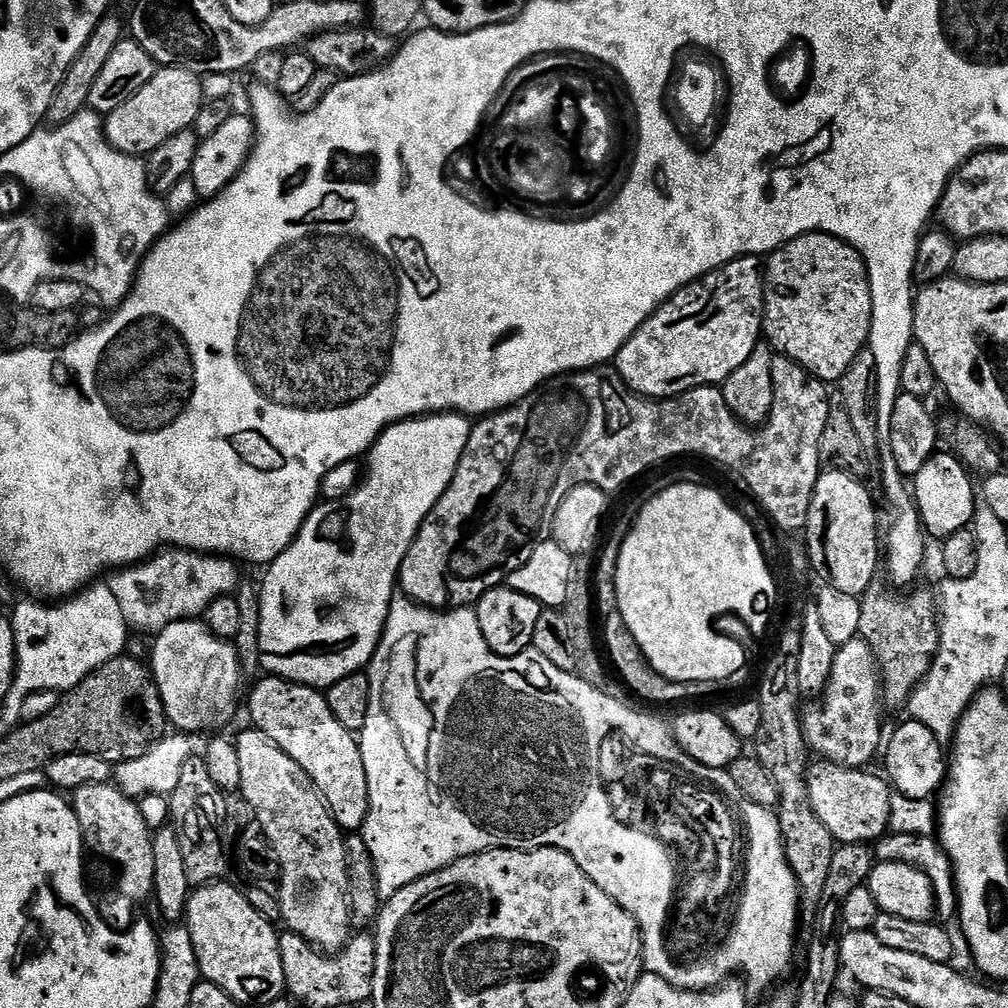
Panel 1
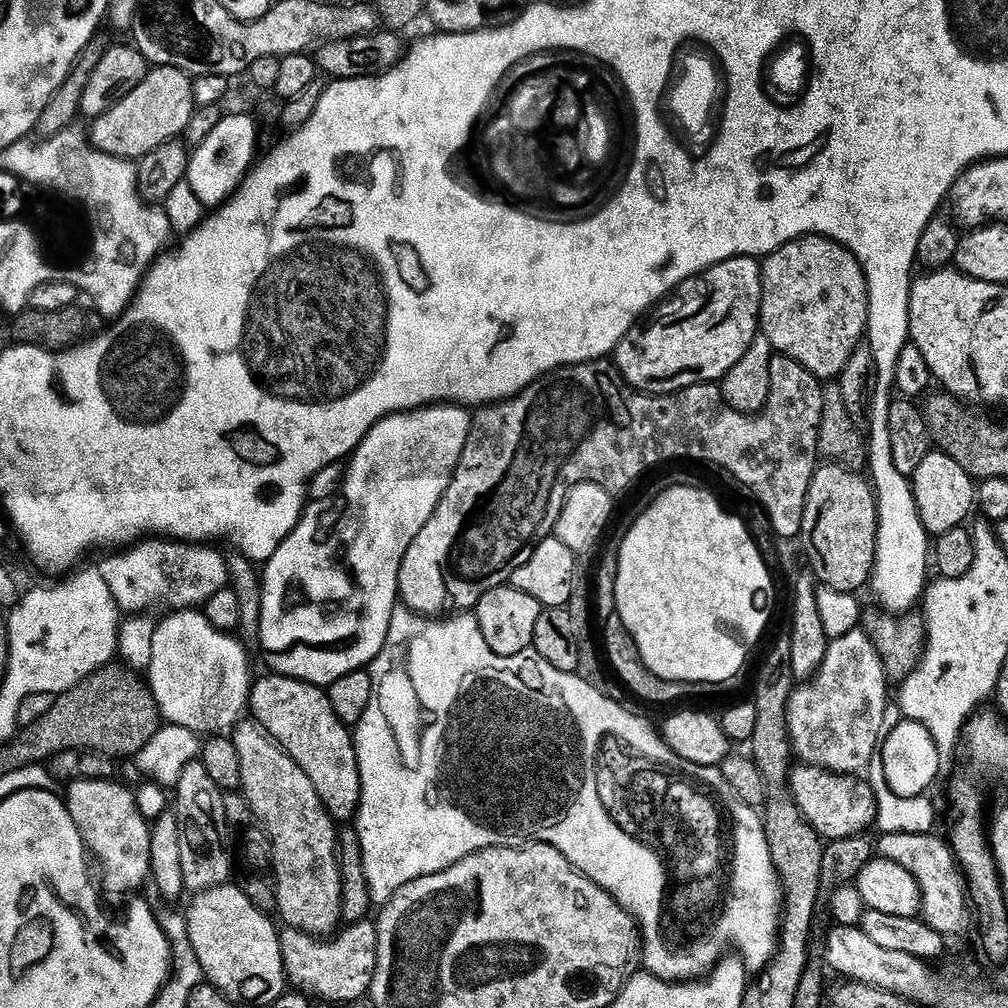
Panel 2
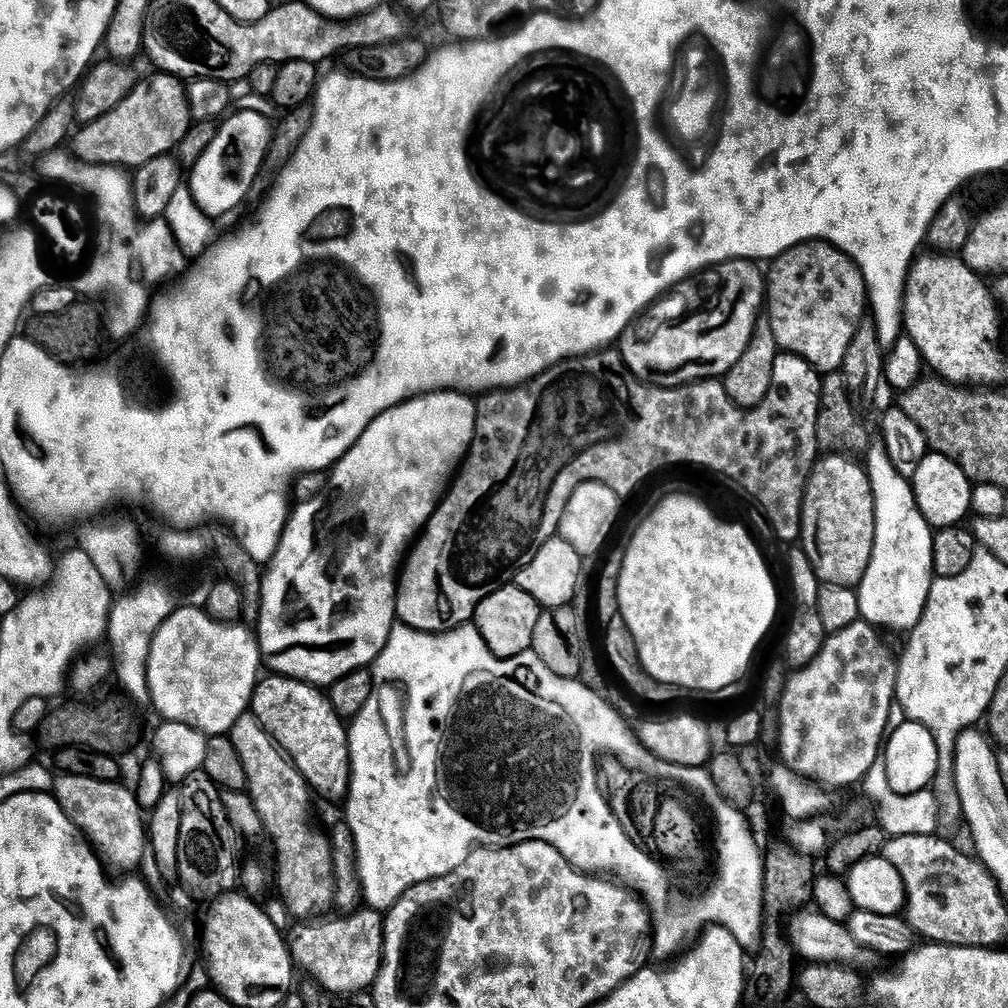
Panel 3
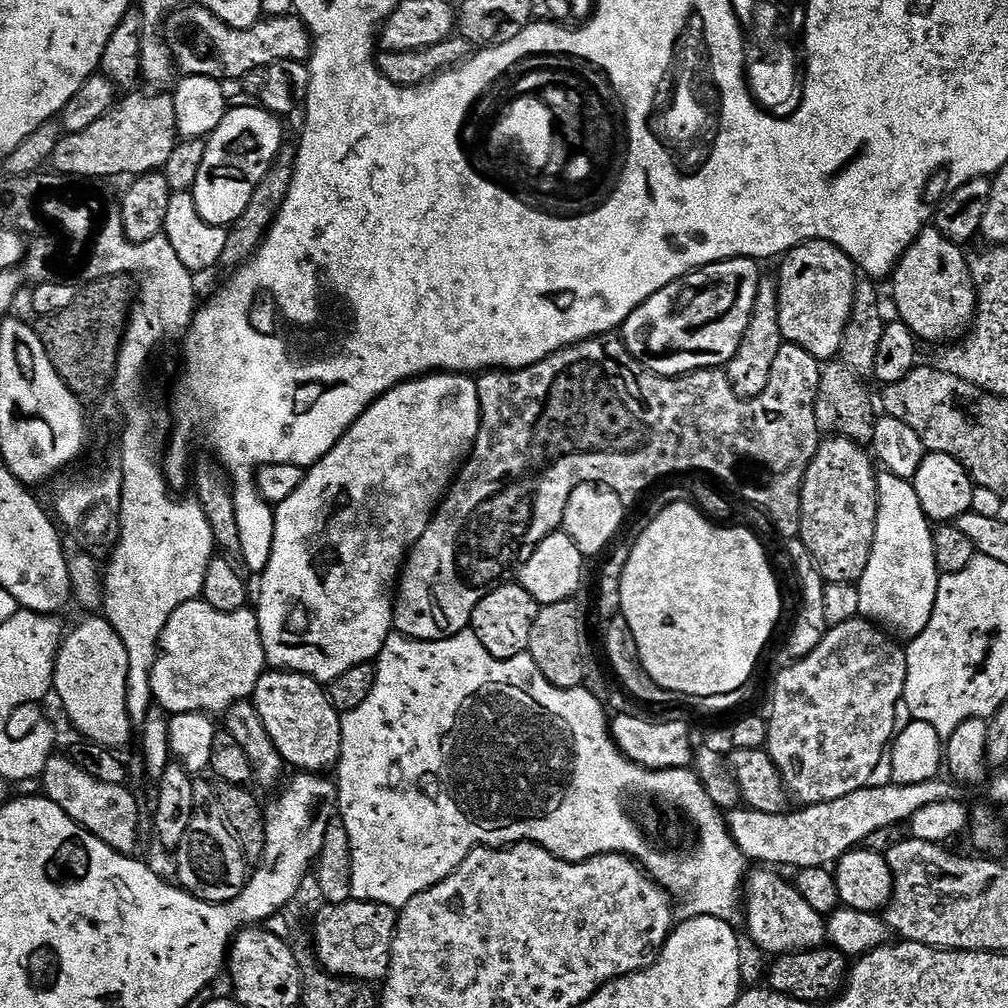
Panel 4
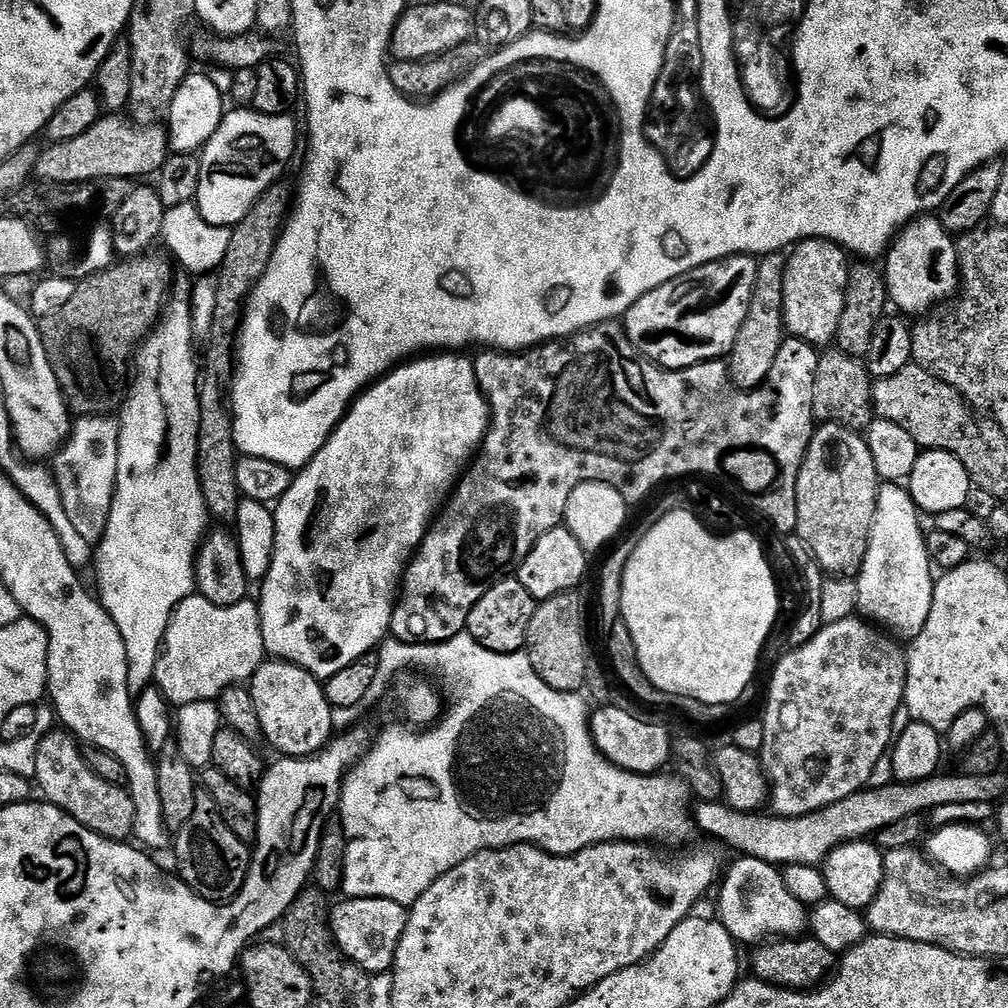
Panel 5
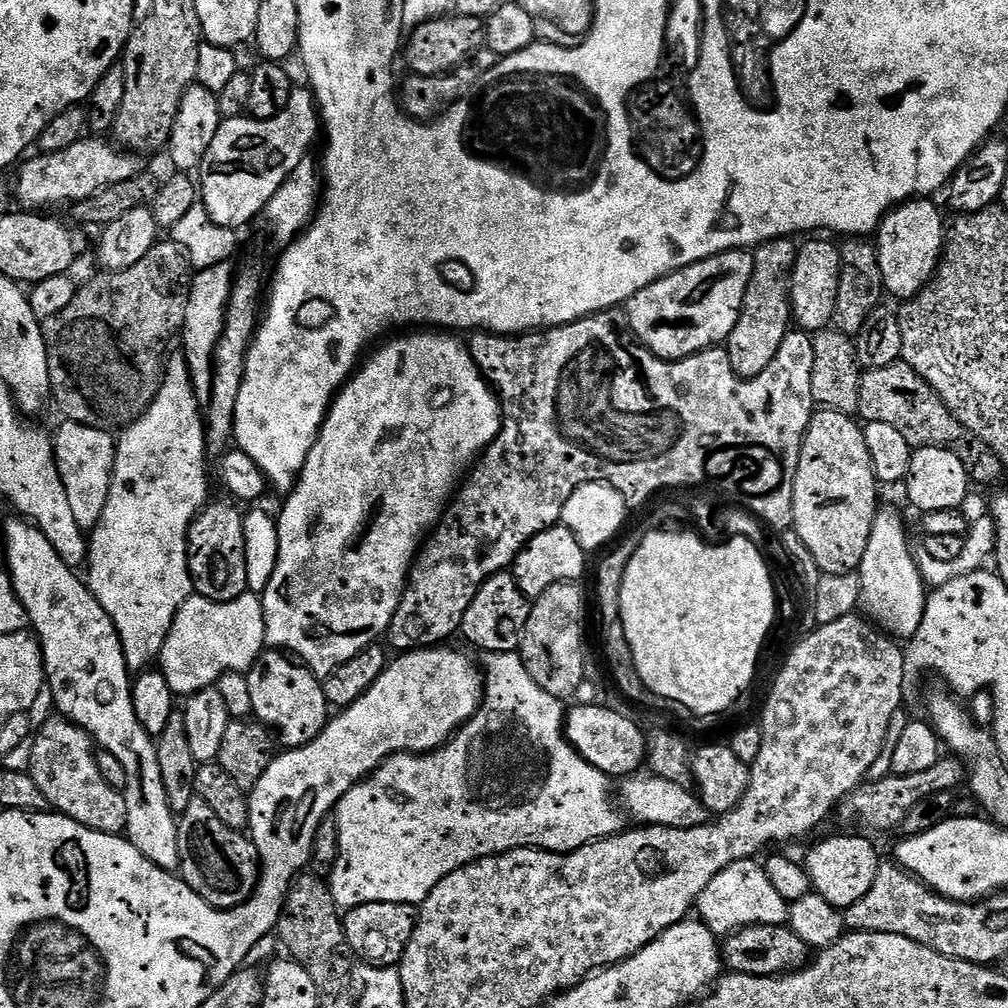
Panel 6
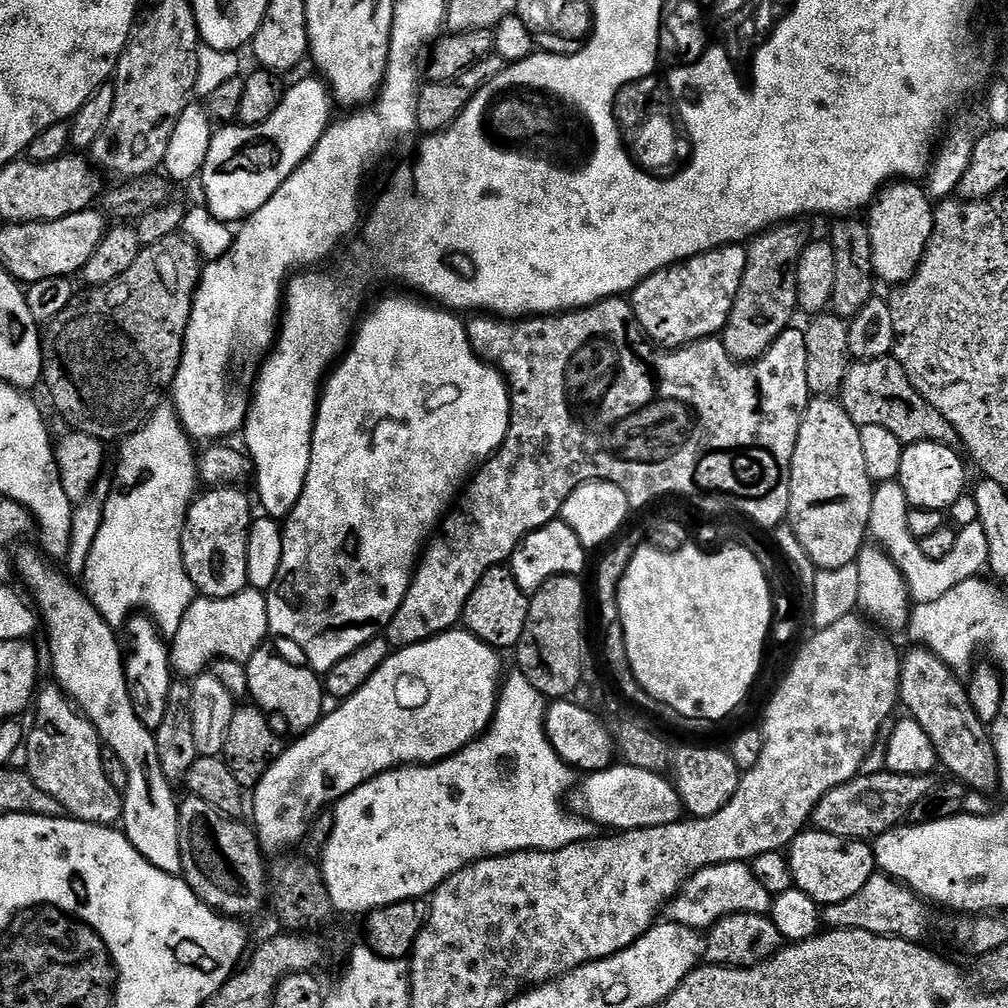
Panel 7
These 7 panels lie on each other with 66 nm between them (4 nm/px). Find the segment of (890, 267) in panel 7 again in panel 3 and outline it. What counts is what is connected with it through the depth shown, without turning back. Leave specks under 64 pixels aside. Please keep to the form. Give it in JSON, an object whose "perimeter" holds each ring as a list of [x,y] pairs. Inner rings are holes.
{"perimeter":[[[956,254],[921,255],[908,271],[908,281],[904,287],[904,328],[906,335],[918,346],[924,355],[924,363],[933,368],[937,377],[952,384],[965,386],[996,386],[1003,378],[1002,360],[991,343],[998,332],[998,302],[991,287],[988,288],[980,273]]]}

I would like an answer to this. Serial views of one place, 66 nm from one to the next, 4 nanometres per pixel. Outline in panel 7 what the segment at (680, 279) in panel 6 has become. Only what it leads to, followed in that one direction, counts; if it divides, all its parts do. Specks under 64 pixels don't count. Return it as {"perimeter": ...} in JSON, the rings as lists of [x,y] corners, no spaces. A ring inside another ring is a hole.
{"perimeter":[[[743,243],[726,244],[646,278],[630,293],[632,309],[645,337],[661,349],[675,350],[723,333],[747,261],[748,250]]]}

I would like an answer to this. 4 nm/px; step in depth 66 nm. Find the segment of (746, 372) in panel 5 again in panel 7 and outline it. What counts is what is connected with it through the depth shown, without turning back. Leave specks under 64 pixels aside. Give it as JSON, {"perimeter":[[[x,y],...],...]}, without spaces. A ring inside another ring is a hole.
{"perimeter":[[[789,220],[751,237],[748,261],[732,303],[722,339],[730,358],[741,362],[760,360],[798,316],[798,262],[810,243],[807,223]]]}

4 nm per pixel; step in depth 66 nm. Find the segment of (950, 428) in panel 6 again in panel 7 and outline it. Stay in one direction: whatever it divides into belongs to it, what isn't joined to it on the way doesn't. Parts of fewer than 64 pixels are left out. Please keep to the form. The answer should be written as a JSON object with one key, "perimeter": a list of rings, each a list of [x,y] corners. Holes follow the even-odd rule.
{"perimeter":[[[883,356],[877,360],[862,360],[853,363],[848,369],[844,385],[840,388],[838,399],[844,405],[846,414],[861,428],[866,426],[883,426],[907,446],[918,442],[934,442],[956,446],[960,436],[956,428],[914,390],[906,370],[892,356]]]}

